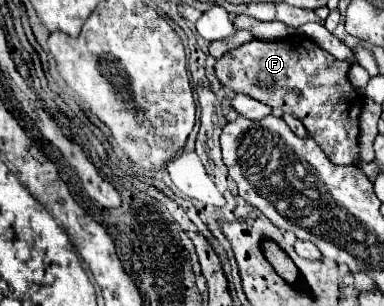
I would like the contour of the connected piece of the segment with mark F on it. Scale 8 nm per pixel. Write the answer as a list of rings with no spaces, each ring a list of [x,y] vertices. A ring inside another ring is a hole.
[[[292,34],[278,42],[250,40],[238,48],[226,52],[214,64],[216,78],[222,86],[234,90],[236,94],[248,94],[250,98],[256,98],[258,102],[264,102],[270,108],[282,108],[282,112],[298,118],[306,126],[308,134],[322,148],[322,152],[334,164],[356,164],[356,160],[358,160],[360,126],[358,126],[358,116],[352,112],[352,106],[362,106],[364,98],[350,86],[350,82],[346,78],[348,68],[350,68],[348,62],[336,60],[332,54],[322,50],[316,42],[312,42],[304,34]]]

